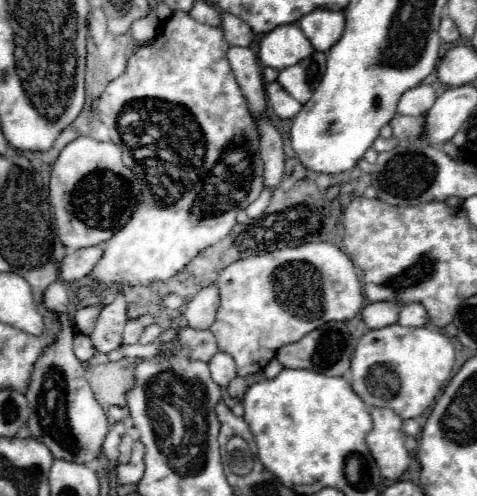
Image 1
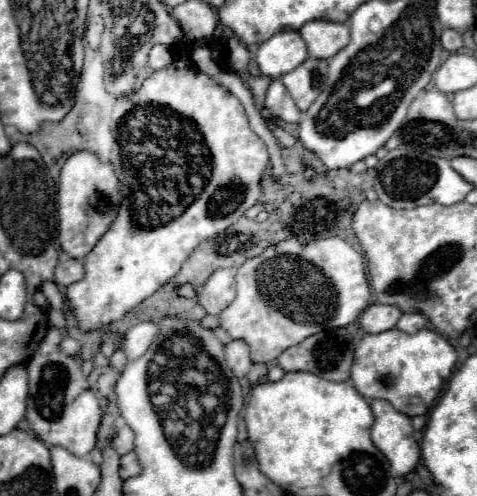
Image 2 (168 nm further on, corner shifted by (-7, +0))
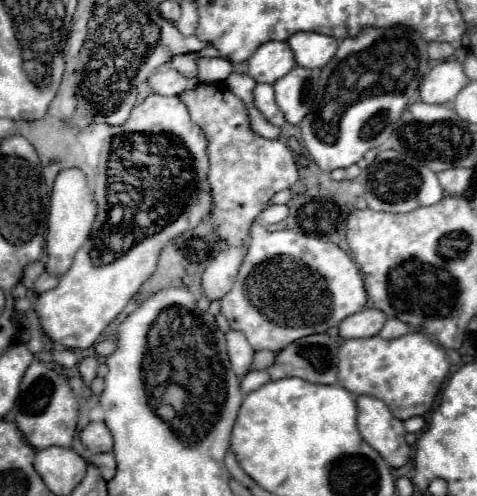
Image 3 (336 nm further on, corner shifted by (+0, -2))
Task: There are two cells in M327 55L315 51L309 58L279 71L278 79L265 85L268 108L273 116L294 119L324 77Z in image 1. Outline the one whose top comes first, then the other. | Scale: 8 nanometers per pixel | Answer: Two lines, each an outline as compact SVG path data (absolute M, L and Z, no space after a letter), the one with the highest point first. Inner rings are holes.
M315 51L309 58L279 71L277 82L292 98L305 105L324 77L326 65L327 55Z
M277 80L265 85L265 95L272 116L272 110L274 110L274 114L276 114L278 118L287 118L286 121L289 121L294 119L302 109L302 103L292 98Z

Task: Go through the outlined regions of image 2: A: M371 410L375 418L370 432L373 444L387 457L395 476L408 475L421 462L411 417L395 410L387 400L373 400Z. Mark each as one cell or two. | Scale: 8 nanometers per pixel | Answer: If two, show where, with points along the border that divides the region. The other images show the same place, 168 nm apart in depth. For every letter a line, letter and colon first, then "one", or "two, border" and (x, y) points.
A: one

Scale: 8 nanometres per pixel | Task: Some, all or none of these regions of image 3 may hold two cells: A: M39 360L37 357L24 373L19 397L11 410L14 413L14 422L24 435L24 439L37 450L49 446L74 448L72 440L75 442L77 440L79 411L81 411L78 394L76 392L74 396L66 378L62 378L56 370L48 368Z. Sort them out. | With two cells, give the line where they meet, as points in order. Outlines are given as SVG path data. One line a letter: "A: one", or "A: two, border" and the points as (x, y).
A: one

